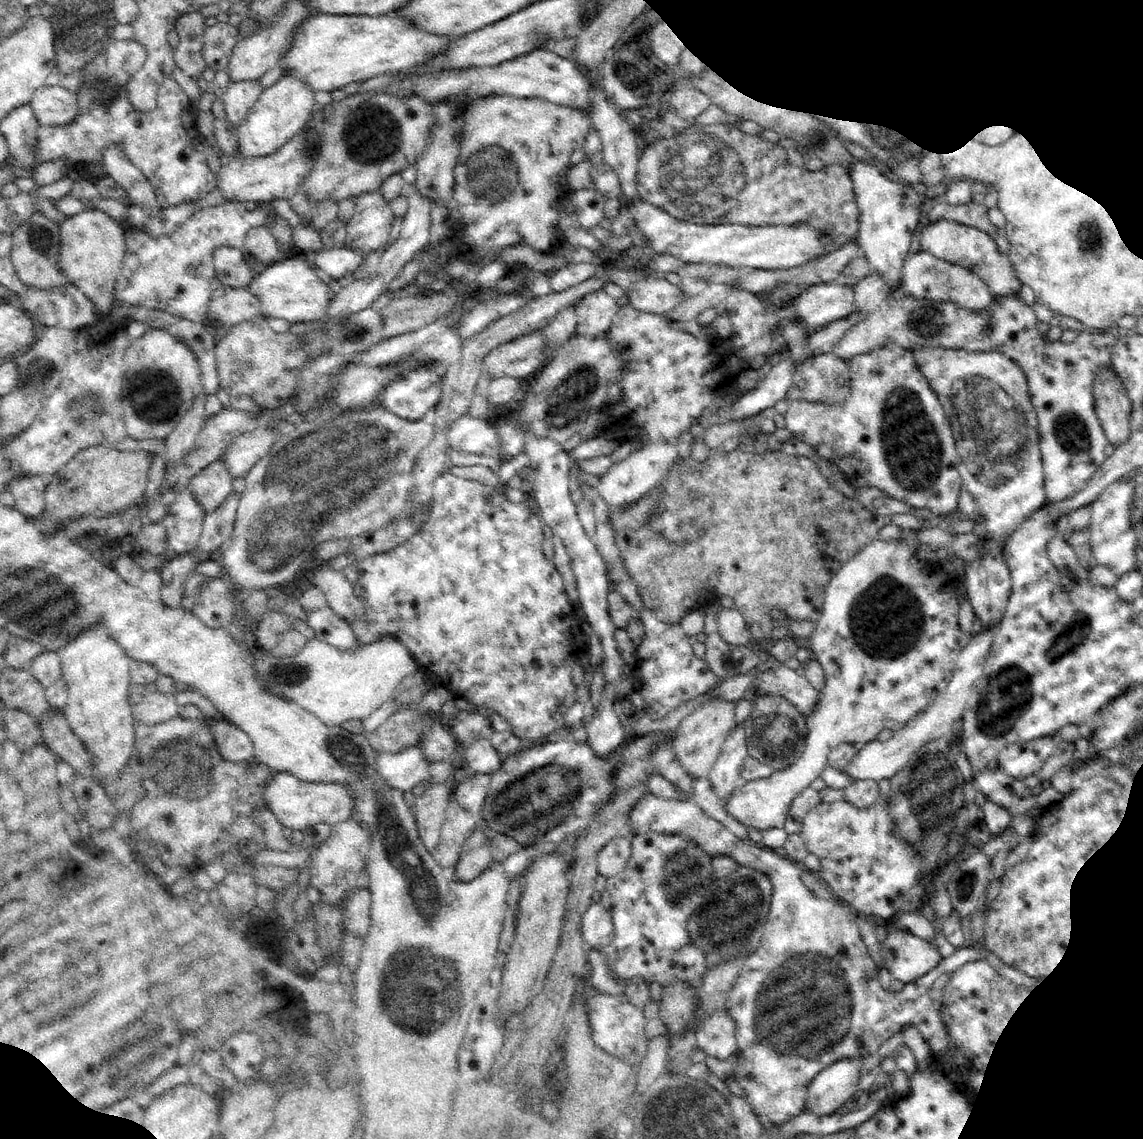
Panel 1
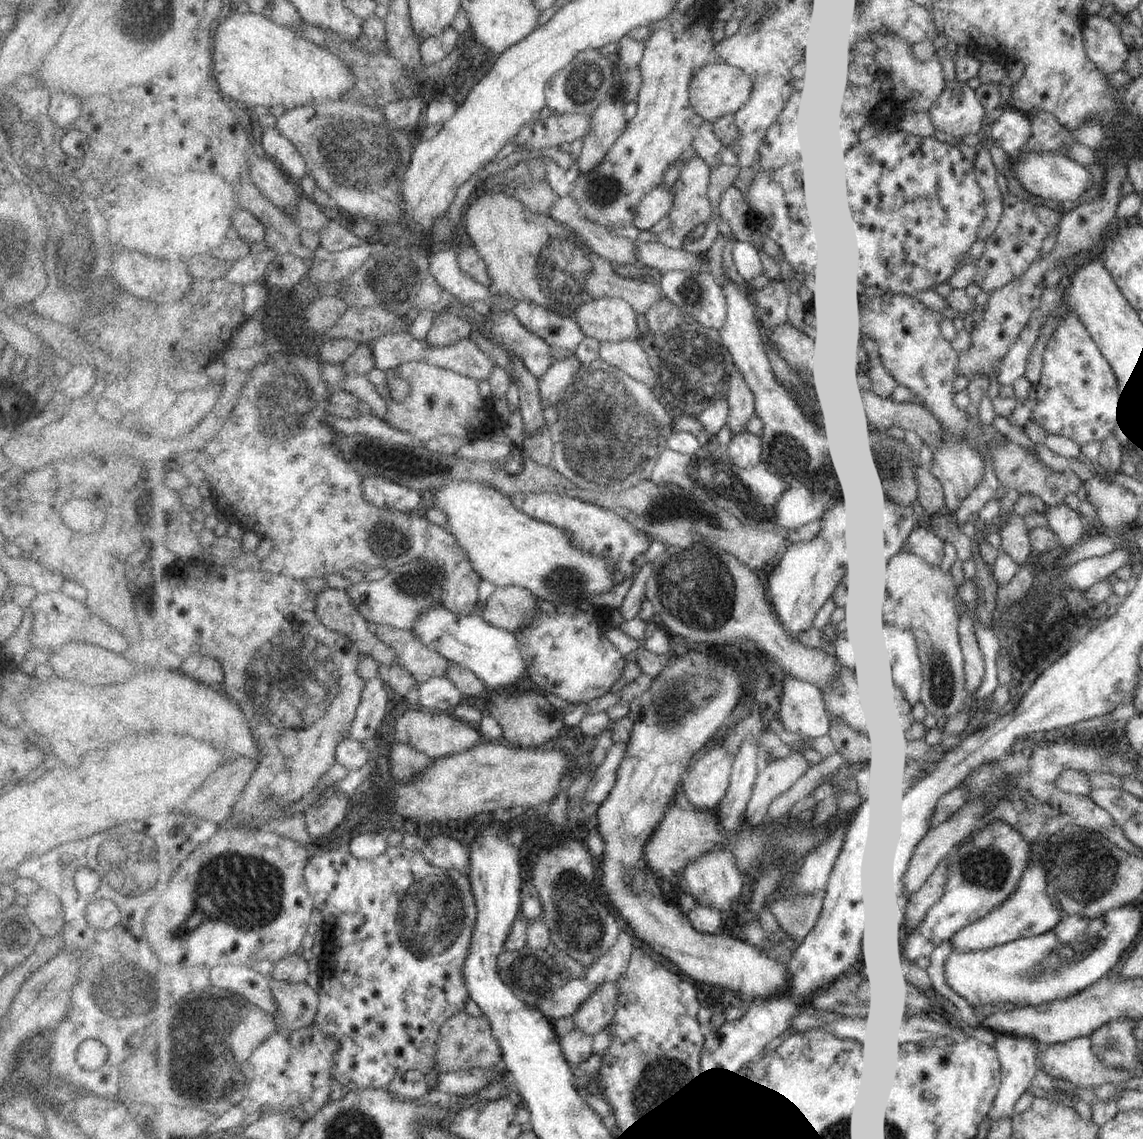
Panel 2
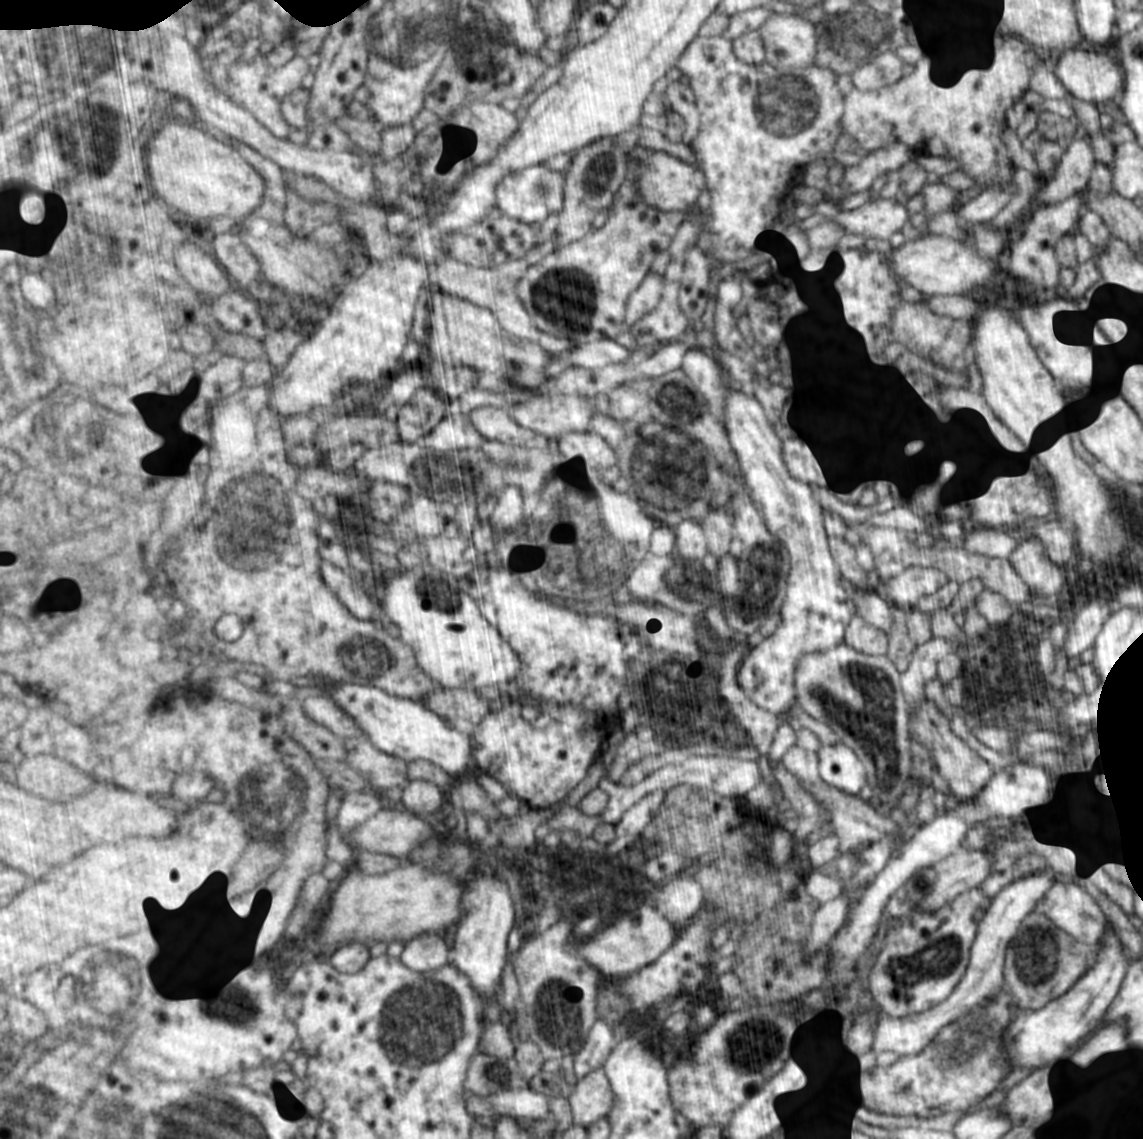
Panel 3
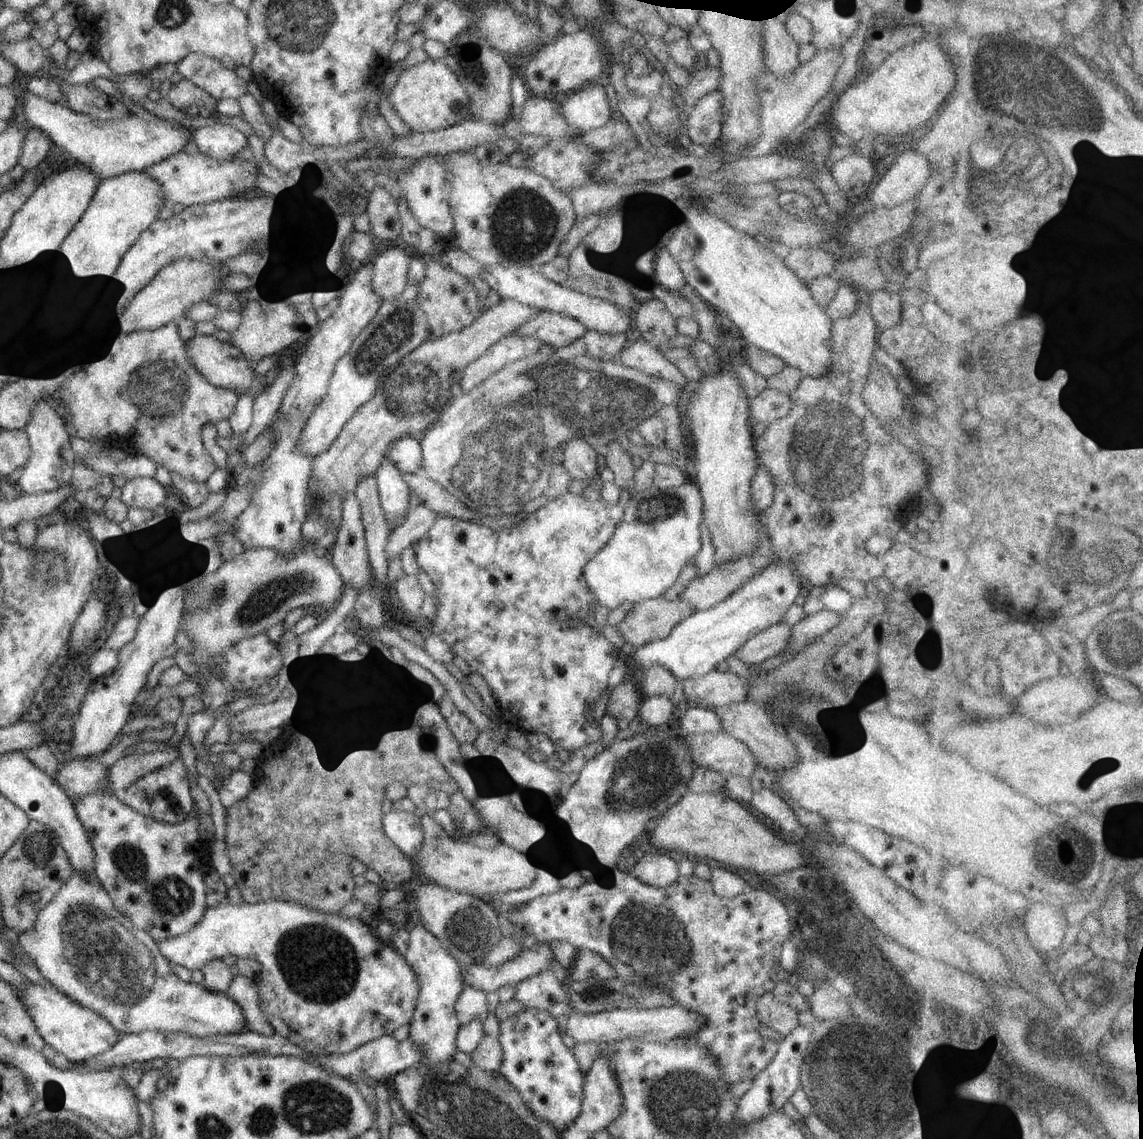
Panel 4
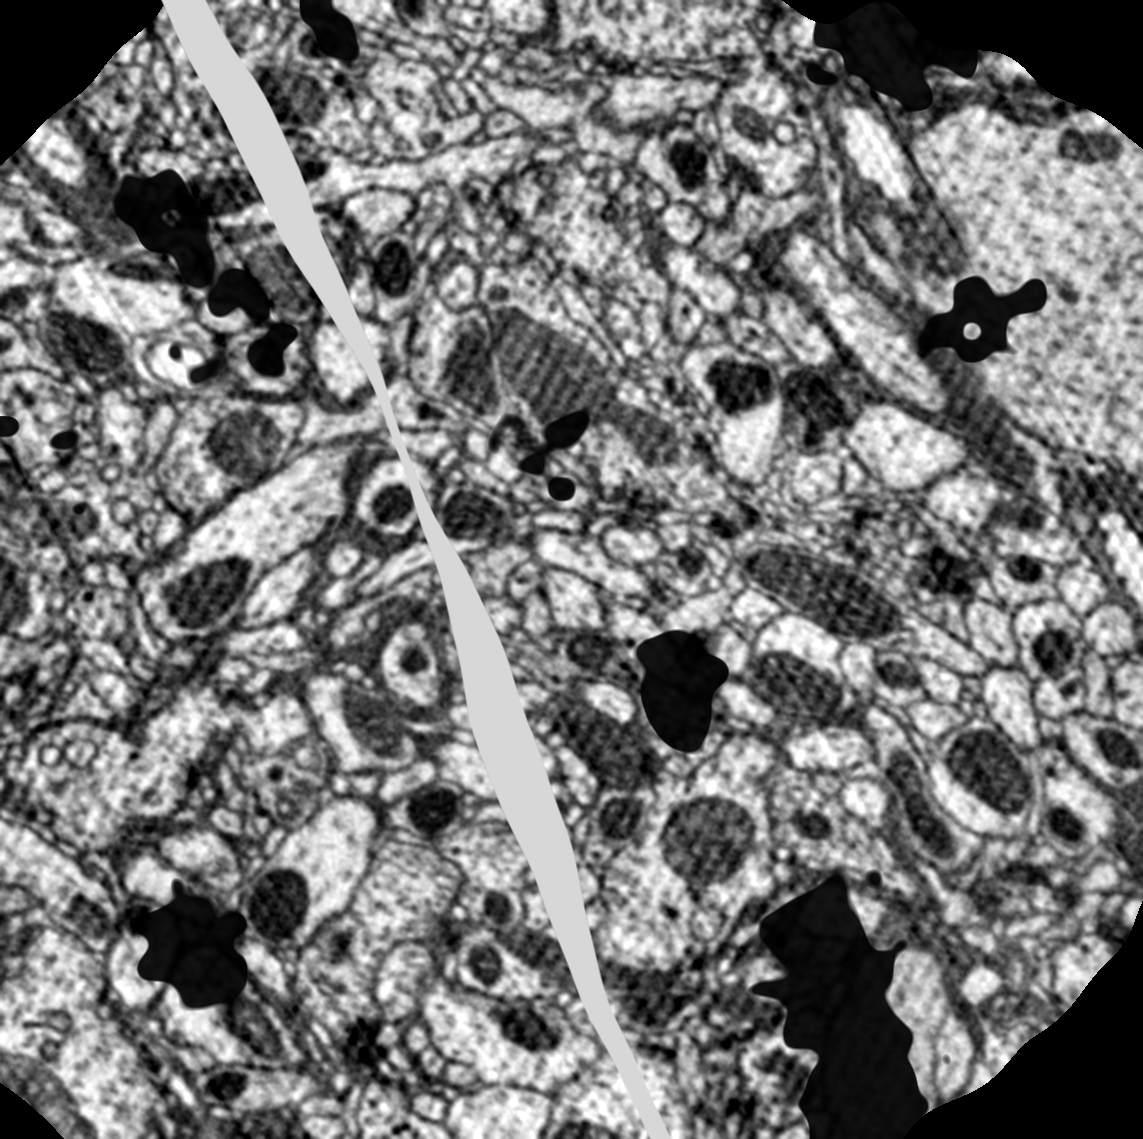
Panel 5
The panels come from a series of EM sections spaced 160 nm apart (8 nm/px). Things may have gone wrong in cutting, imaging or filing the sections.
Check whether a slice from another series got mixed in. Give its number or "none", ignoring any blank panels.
5

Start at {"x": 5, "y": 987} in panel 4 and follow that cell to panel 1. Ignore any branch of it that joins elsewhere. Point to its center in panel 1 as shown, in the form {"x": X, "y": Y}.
{"x": 1110, "y": 392}

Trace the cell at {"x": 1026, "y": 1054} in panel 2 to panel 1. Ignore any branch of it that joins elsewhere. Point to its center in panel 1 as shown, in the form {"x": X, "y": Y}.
{"x": 1060, "y": 376}

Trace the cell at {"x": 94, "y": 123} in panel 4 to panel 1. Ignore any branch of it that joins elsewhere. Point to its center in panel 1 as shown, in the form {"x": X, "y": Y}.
{"x": 253, "y": 57}

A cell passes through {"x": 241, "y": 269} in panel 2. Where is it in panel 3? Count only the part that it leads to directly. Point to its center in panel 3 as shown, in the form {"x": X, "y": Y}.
{"x": 226, "y": 377}

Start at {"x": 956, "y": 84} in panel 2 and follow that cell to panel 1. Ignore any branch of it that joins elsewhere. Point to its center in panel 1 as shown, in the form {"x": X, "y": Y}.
{"x": 241, "y": 96}

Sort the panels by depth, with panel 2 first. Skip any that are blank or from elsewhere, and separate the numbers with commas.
2, 3, 4, 1

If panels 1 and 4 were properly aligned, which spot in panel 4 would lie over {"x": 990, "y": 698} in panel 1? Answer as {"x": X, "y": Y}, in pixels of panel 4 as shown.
{"x": 326, "y": 1095}

